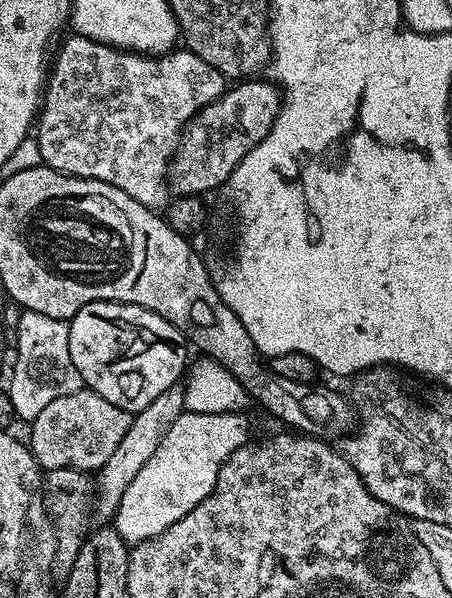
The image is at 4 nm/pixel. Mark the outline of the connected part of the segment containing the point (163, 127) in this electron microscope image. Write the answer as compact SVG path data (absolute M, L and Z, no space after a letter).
M70 35L70 38L59 47L58 58L55 61L53 58L52 68L48 73L48 84L44 89L44 100L36 118L36 137L38 133L38 153L42 156L39 157L41 164L47 165L50 169L60 171L64 175L112 183L112 187L120 187L120 191L132 195L132 199L144 203L144 207L155 211L165 210L168 202L171 200L171 190L168 188L170 166L174 160L174 154L177 153L178 147L182 143L182 134L186 126L190 124L192 118L201 109L208 107L218 97L222 96L227 88L228 79L224 74L216 71L216 67L204 63L204 59L200 59L185 47L178 47L171 52L161 55L147 55L145 53L129 53L126 49L115 49L113 45L96 43L87 37Z

